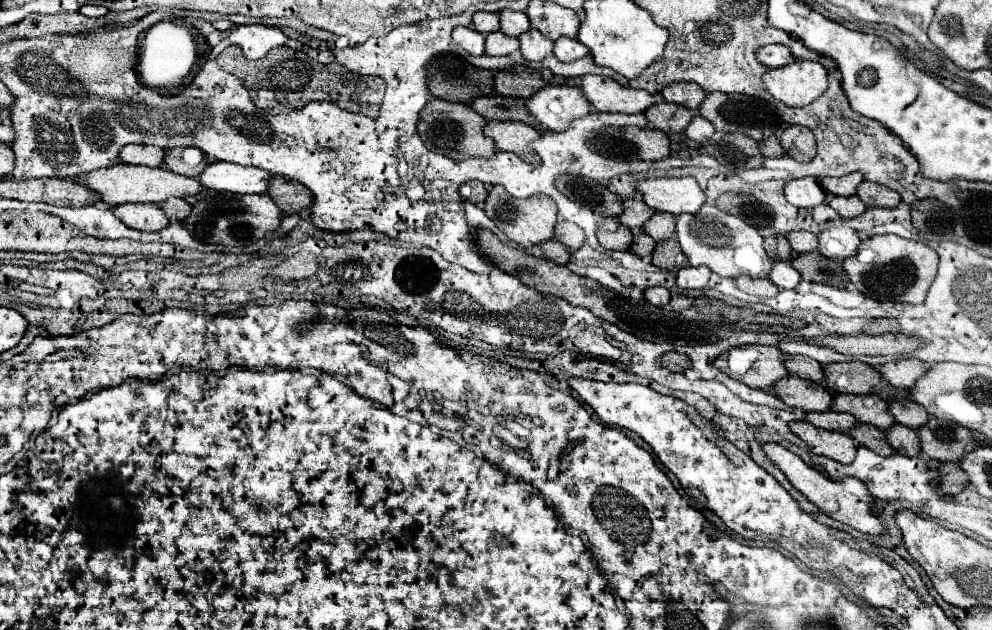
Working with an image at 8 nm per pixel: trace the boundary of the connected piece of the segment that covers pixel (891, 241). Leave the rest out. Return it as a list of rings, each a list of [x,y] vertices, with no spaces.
[[[875,235],[861,241],[855,255],[843,259],[843,271],[859,293],[875,301],[921,303],[937,275],[937,253],[923,241],[909,241],[897,235]]]

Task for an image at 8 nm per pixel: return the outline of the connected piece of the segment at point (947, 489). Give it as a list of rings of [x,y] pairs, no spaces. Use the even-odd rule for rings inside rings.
[[[941,463],[939,465],[939,487],[945,495],[957,495],[965,489],[967,477],[963,477],[963,471],[959,471],[959,463]]]

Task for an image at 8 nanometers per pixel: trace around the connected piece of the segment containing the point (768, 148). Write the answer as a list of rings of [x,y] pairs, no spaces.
[[[777,137],[763,139],[763,141],[759,143],[759,149],[761,149],[761,153],[763,153],[765,157],[781,157],[781,155],[785,155],[785,151],[783,151],[783,147],[781,147],[781,143],[779,143]]]

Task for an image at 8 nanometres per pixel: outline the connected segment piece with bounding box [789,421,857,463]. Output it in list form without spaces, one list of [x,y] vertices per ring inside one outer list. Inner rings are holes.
[[[791,421],[789,429],[803,439],[815,455],[823,455],[839,463],[851,463],[855,459],[857,445],[847,433],[819,429],[807,421]]]

